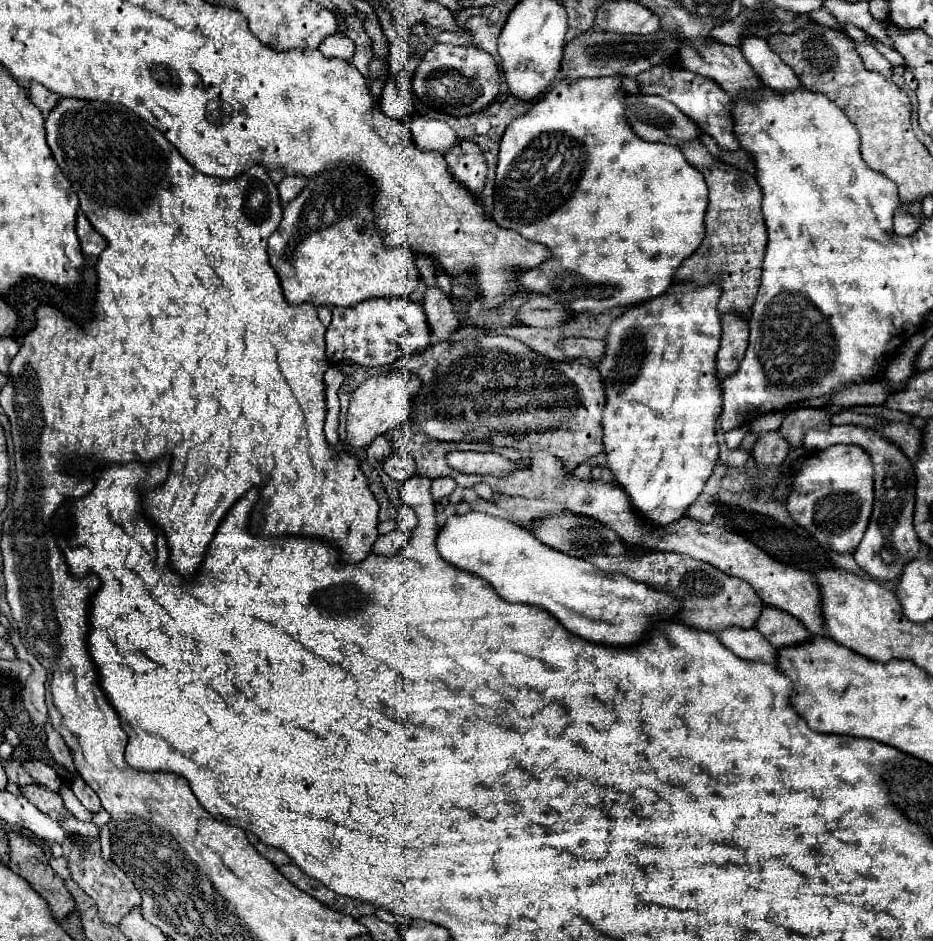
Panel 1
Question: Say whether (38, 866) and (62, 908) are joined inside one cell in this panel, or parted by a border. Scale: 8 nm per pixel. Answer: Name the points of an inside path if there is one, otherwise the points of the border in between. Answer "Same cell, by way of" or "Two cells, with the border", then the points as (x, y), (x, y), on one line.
Same cell, by way of (52, 886)

